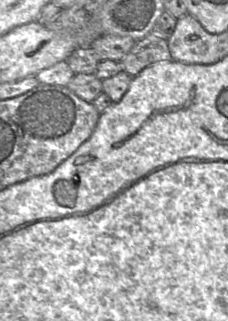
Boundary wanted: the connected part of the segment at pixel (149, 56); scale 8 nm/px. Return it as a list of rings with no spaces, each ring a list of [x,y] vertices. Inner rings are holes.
[[[150,33],[136,41],[119,62],[122,64],[123,72],[134,77],[153,63],[171,60],[167,40]]]

